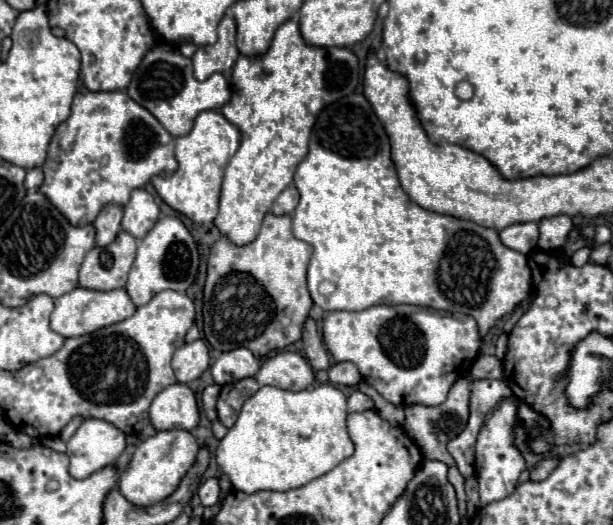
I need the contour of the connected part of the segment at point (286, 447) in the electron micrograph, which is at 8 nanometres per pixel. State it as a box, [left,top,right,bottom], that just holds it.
[216,384,354,494]

